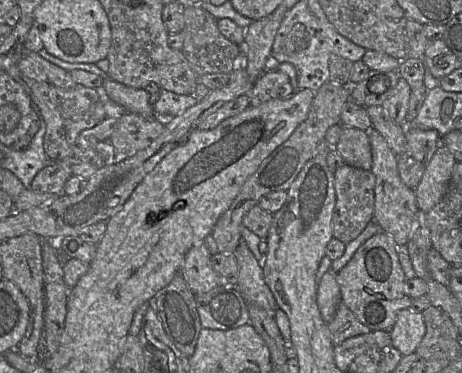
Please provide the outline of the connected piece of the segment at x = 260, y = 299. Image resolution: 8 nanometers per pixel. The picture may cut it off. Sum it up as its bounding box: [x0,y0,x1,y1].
[234,239,278,314]

